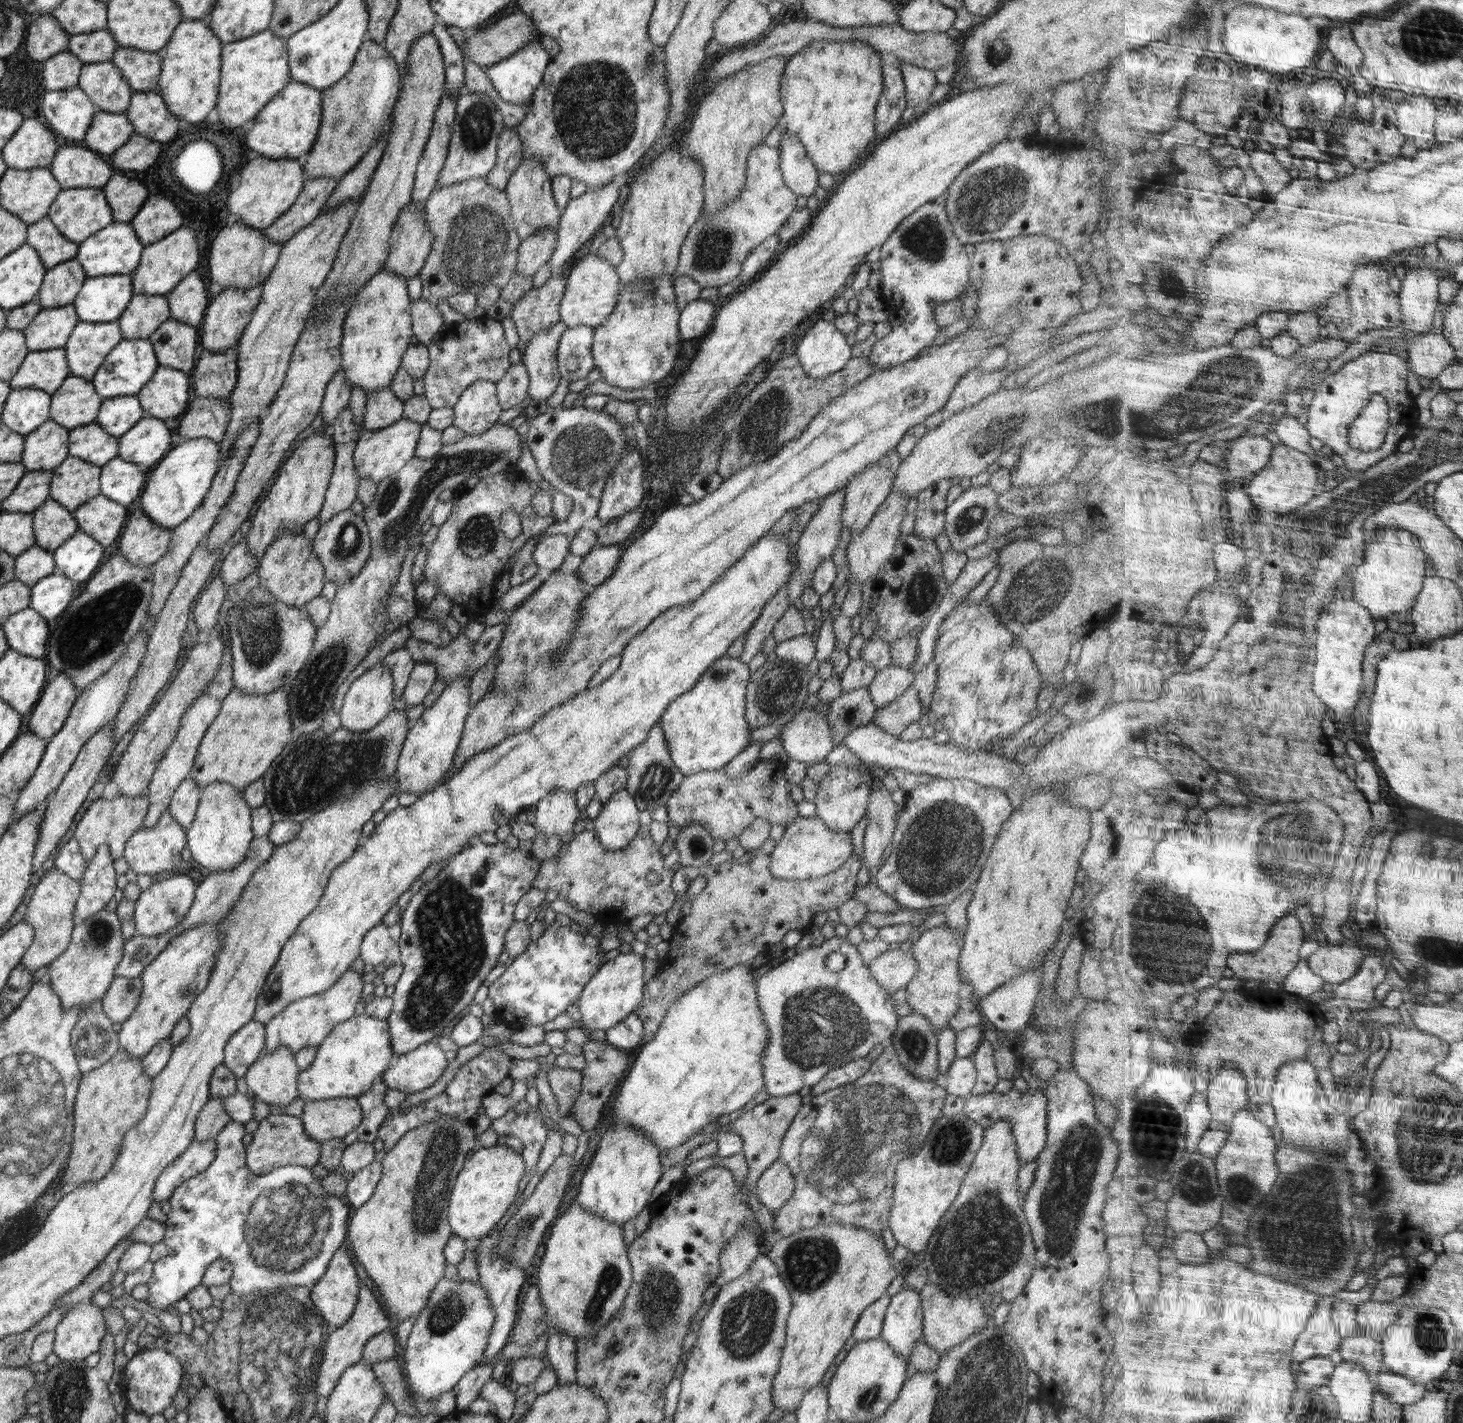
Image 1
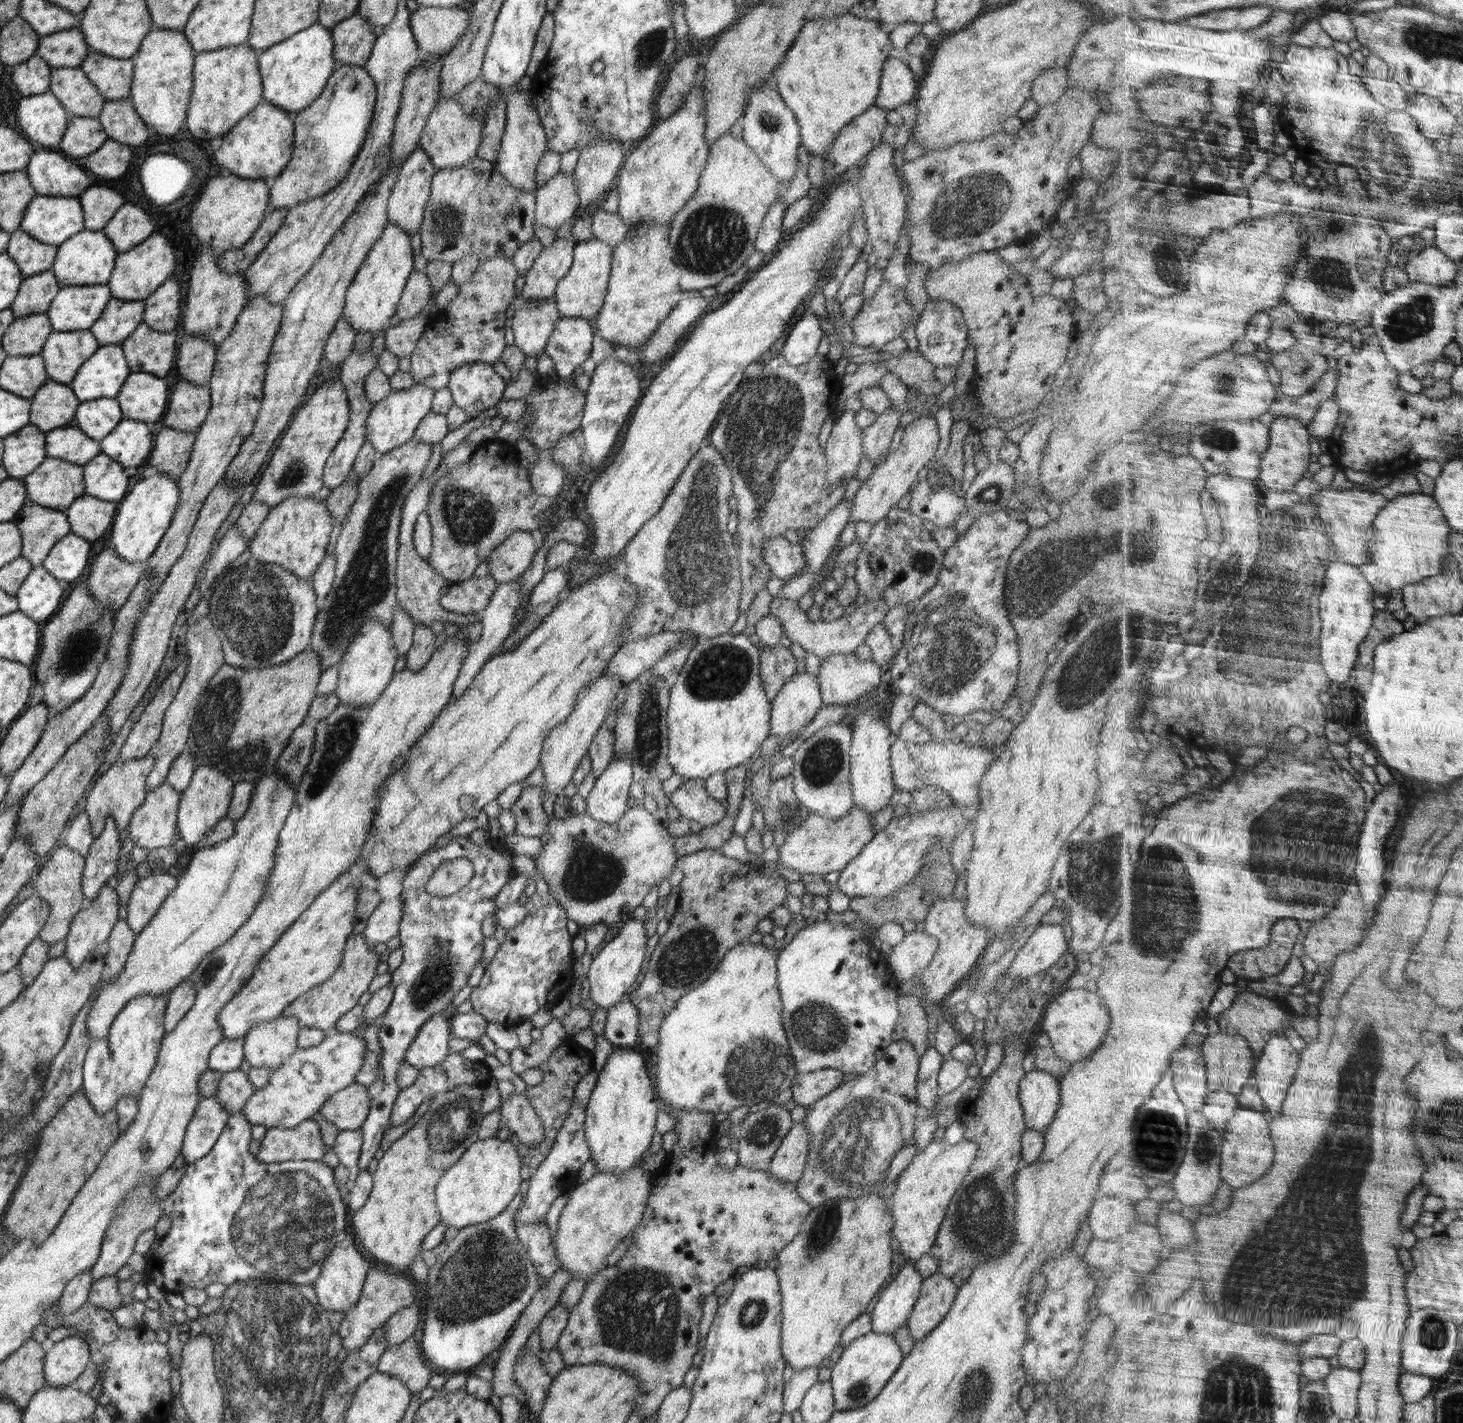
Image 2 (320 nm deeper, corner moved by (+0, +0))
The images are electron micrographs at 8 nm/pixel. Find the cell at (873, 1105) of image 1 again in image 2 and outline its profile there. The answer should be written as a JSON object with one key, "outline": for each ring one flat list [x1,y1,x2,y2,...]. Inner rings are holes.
{"outline":[[907,1040,892,1041,883,1057,876,1061,866,1073,856,1075,845,1084,839,1085,834,1091,826,1094,810,1108,804,1124,810,1134,809,1151,803,1176,796,1183,797,1193,812,1209,818,1208,829,1200,838,1198,861,1197,872,1191,873,1182,881,1177,881,1173,890,1172,889,1165,897,1152,898,1160,892,1168,900,1168,900,1172,892,1172,892,1182,910,1165,914,1159,914,1148,906,1152,904,1144,915,1144,913,1136,916,1123,924,1115,918,1105,918,1069,920,1057]]}

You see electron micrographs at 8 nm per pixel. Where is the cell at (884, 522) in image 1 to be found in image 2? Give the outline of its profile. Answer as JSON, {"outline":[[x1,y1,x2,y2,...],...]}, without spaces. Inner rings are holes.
{"outline":[[927,414,908,418,898,449,890,453,859,488,859,492,853,499,849,522,866,521,873,525,886,518,890,508,896,507,900,498,908,494,916,484,918,472,933,460,938,442,938,426,935,418]]}

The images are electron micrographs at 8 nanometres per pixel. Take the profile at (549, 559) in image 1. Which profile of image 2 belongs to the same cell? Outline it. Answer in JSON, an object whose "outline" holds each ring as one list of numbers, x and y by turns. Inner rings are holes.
{"outline":[[528,531,513,532,485,558,489,574,498,583,518,580,530,566,538,547]]}

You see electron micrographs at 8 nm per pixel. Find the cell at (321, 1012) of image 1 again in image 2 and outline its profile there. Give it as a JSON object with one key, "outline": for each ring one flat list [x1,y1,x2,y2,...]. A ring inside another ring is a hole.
{"outline":[[350,933,345,942,343,957,337,971,322,984,318,984,309,992,297,996,297,999,283,1010,282,1015,285,1017,295,1016,302,1027,319,1028,328,1033,335,1030,338,1019,353,1006,356,1006,358,998,368,991,370,982,377,975,378,963,378,954,374,953,372,945,367,942,363,935]]}

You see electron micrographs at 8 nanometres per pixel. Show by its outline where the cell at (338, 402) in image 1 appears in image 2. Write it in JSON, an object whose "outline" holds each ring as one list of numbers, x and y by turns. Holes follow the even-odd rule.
{"outline":[[342,315,334,325,327,343,325,344,324,358,335,368,338,368,346,360,355,343,355,337,358,336,347,318]]}

